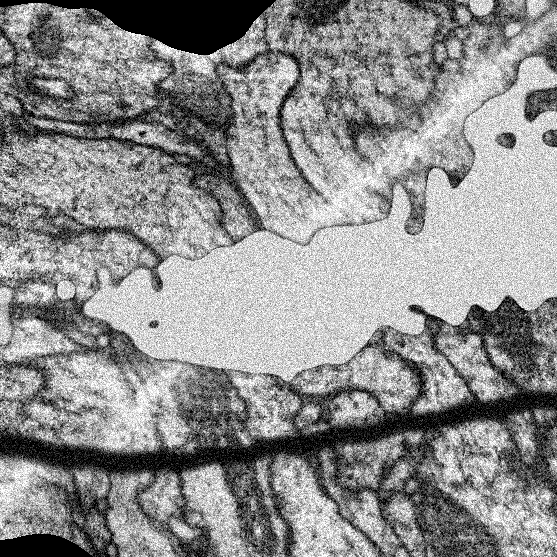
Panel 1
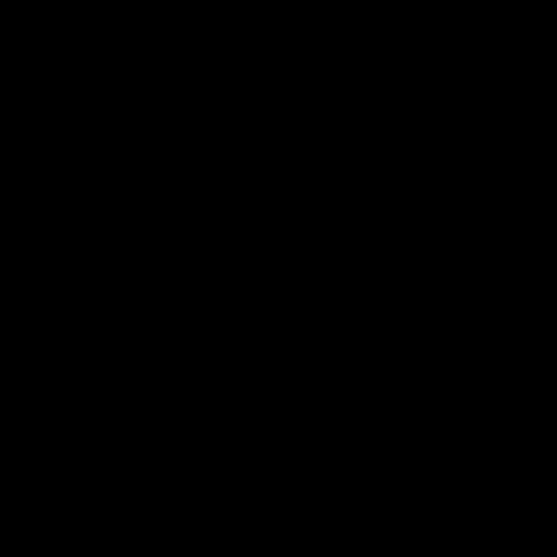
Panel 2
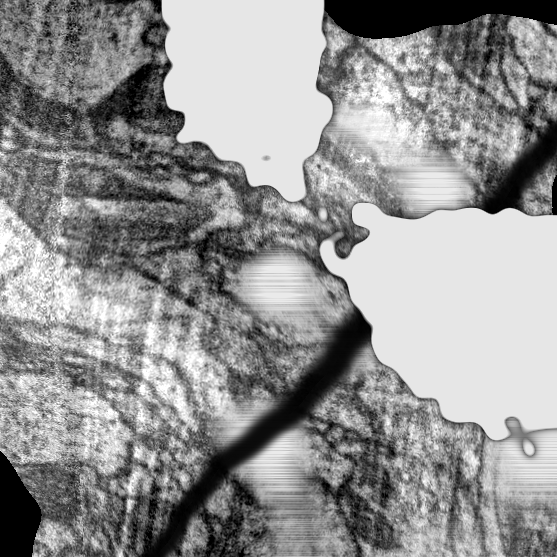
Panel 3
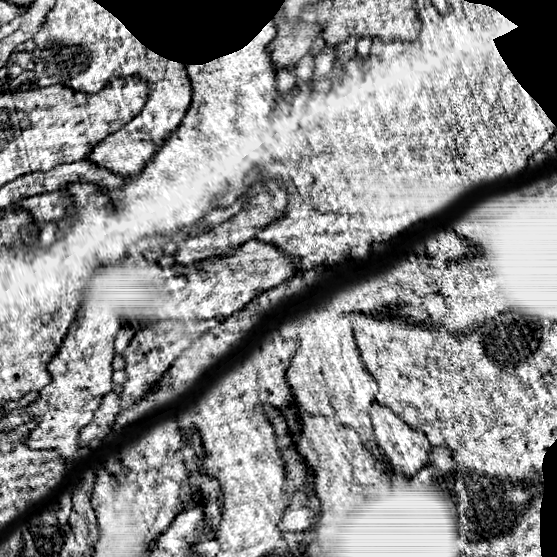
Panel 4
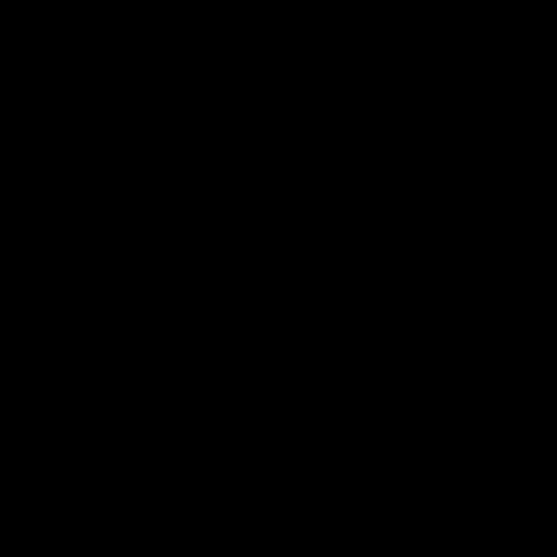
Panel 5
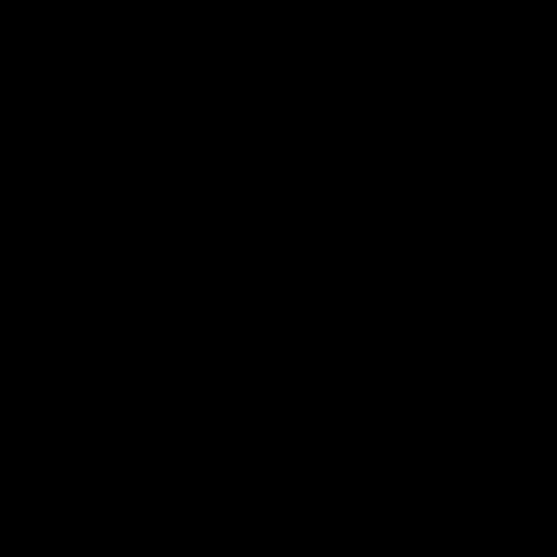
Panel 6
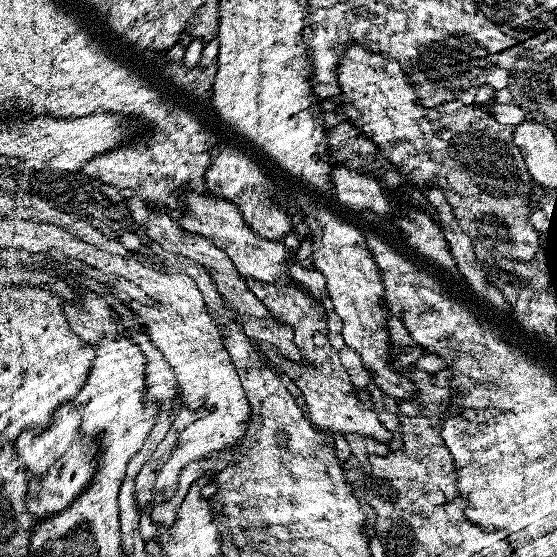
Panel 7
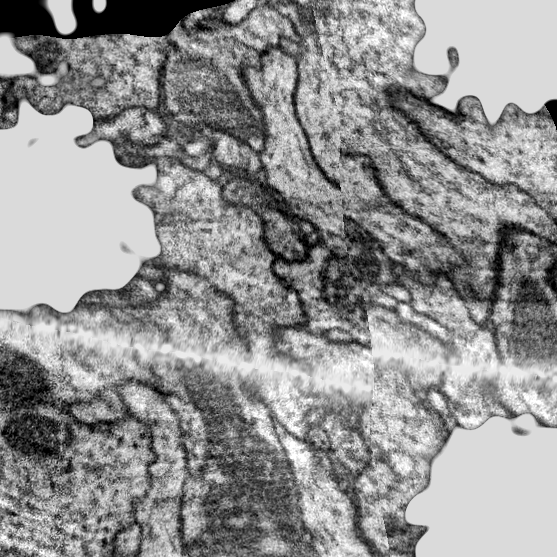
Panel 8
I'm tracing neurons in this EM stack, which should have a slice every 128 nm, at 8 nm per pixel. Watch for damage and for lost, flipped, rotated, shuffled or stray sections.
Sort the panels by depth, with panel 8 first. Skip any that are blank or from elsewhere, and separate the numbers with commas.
8, 1, 4, 7, 3

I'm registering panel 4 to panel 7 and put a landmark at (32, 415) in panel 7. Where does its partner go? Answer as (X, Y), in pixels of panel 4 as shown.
(416, 412)

